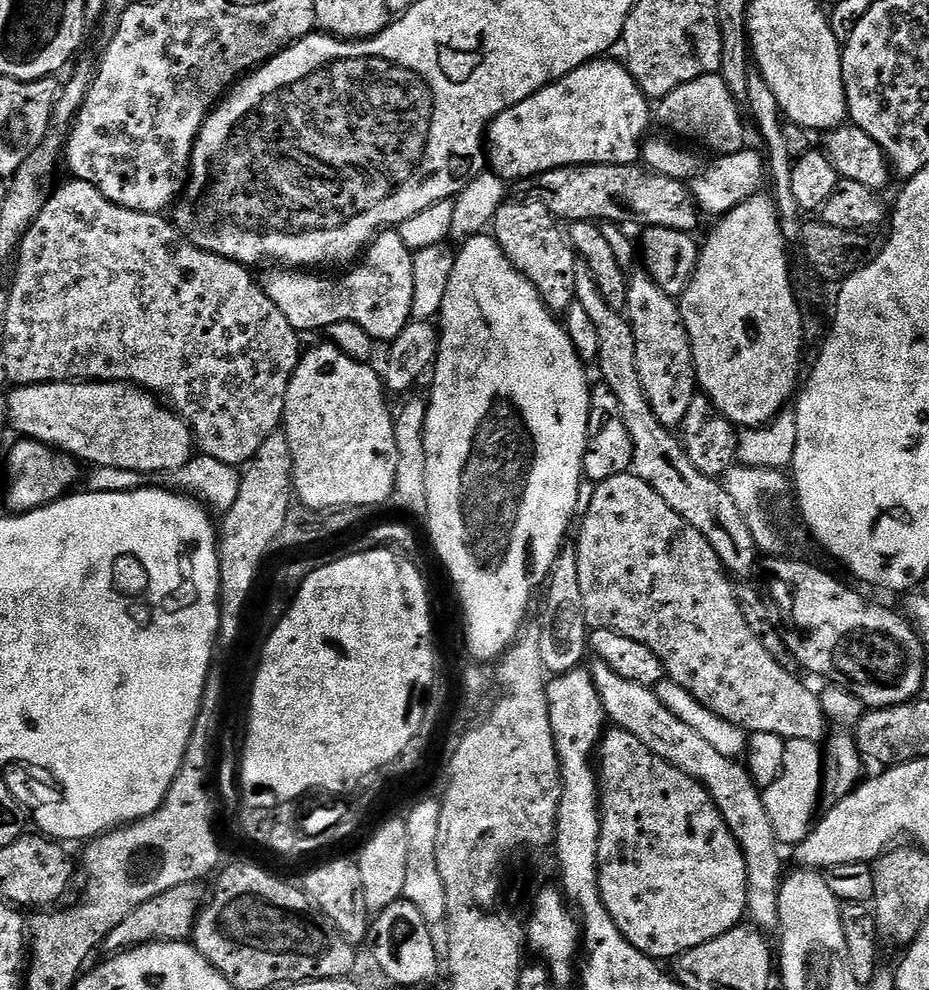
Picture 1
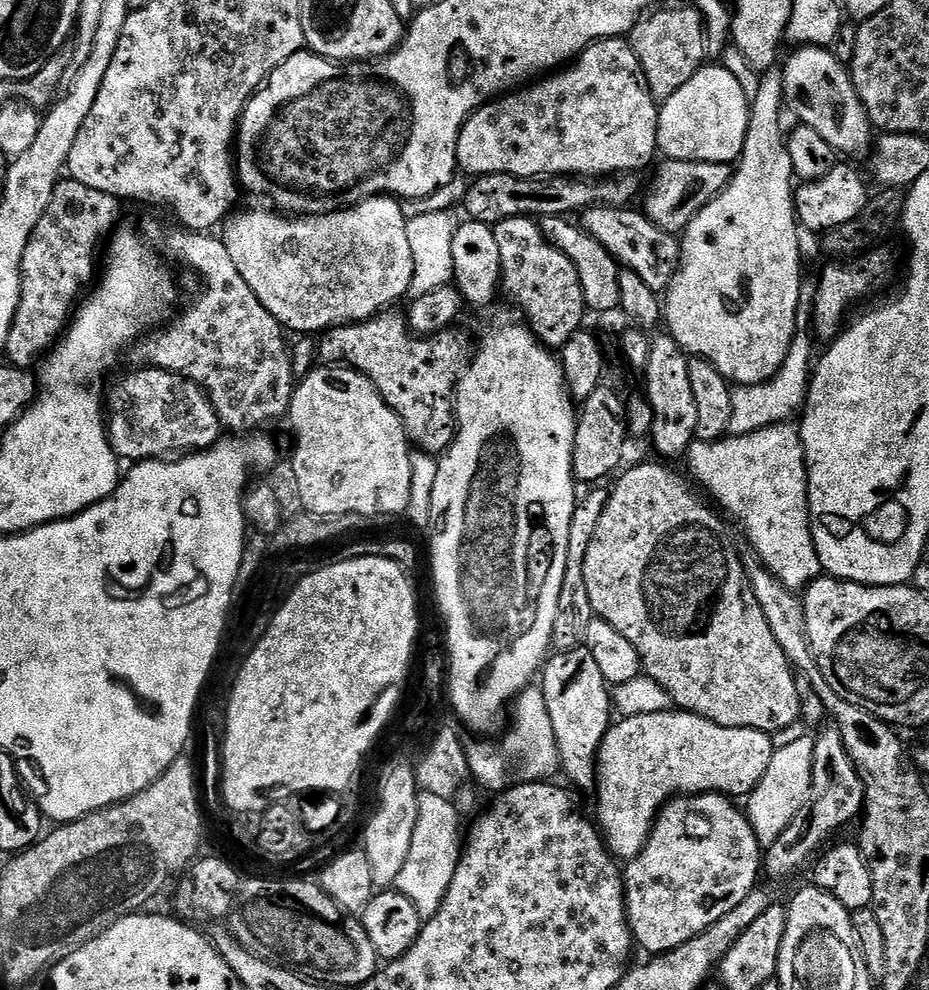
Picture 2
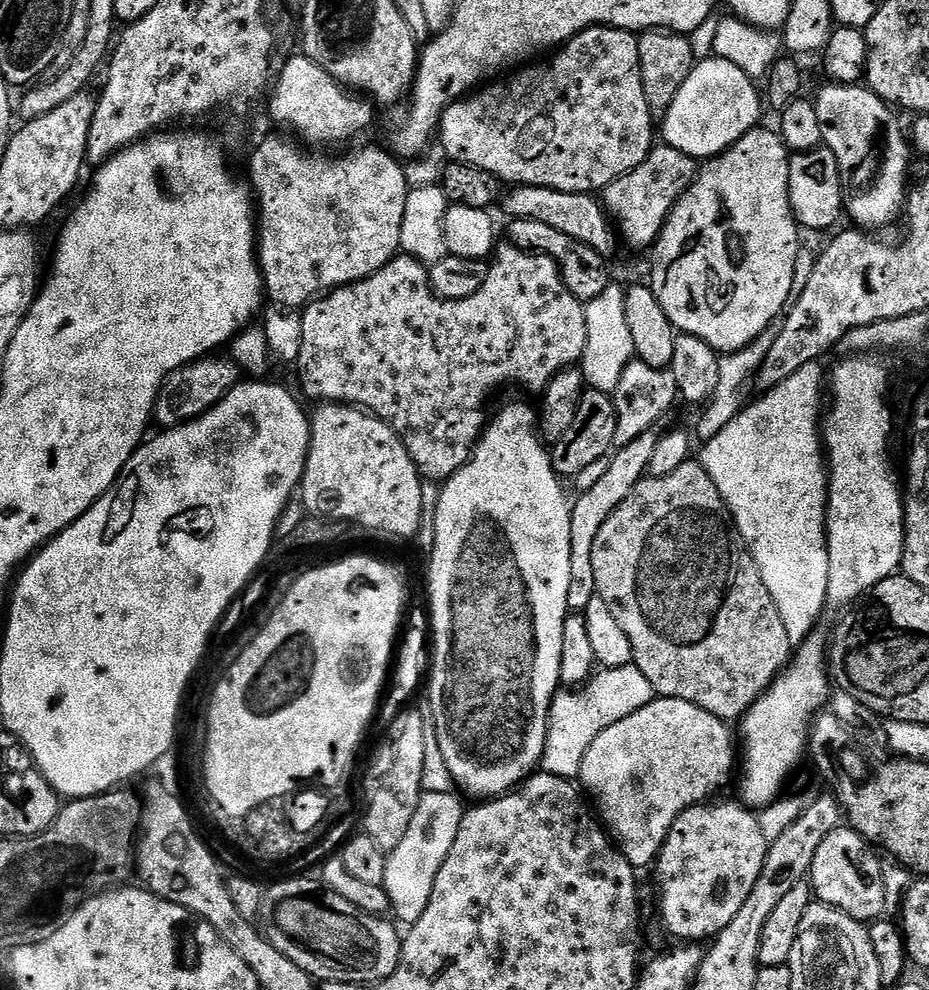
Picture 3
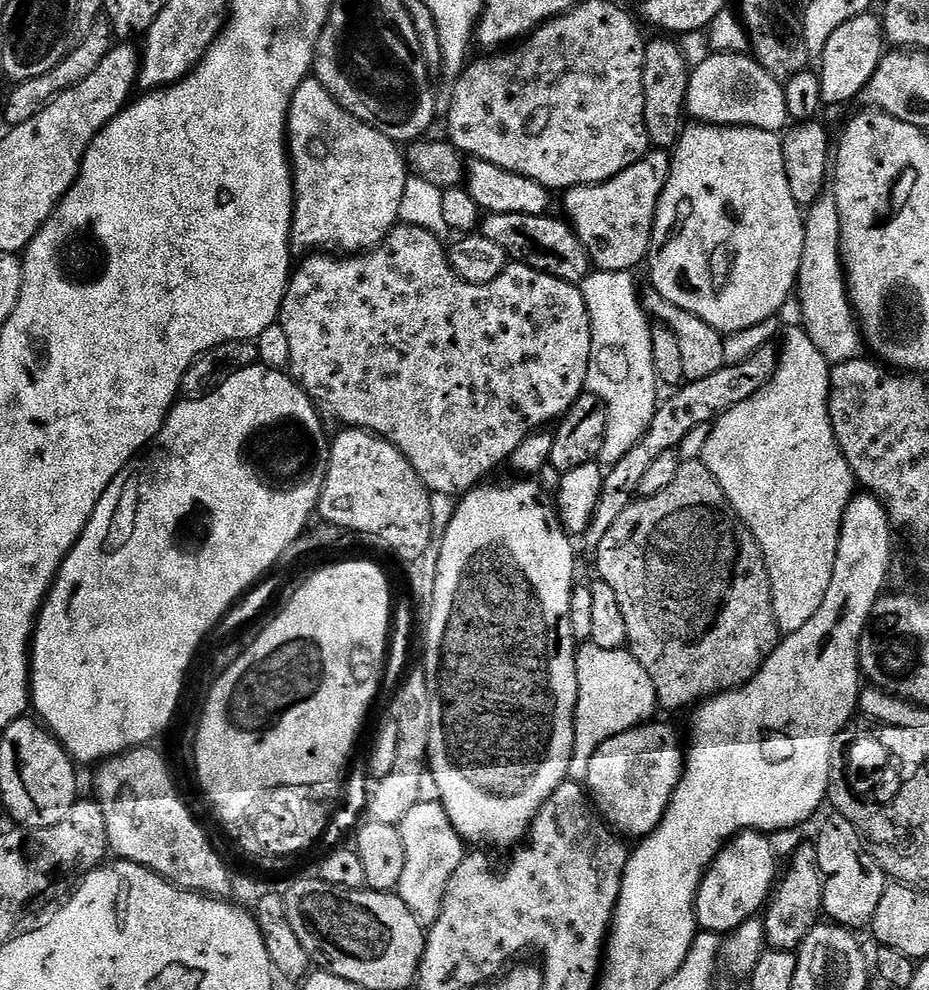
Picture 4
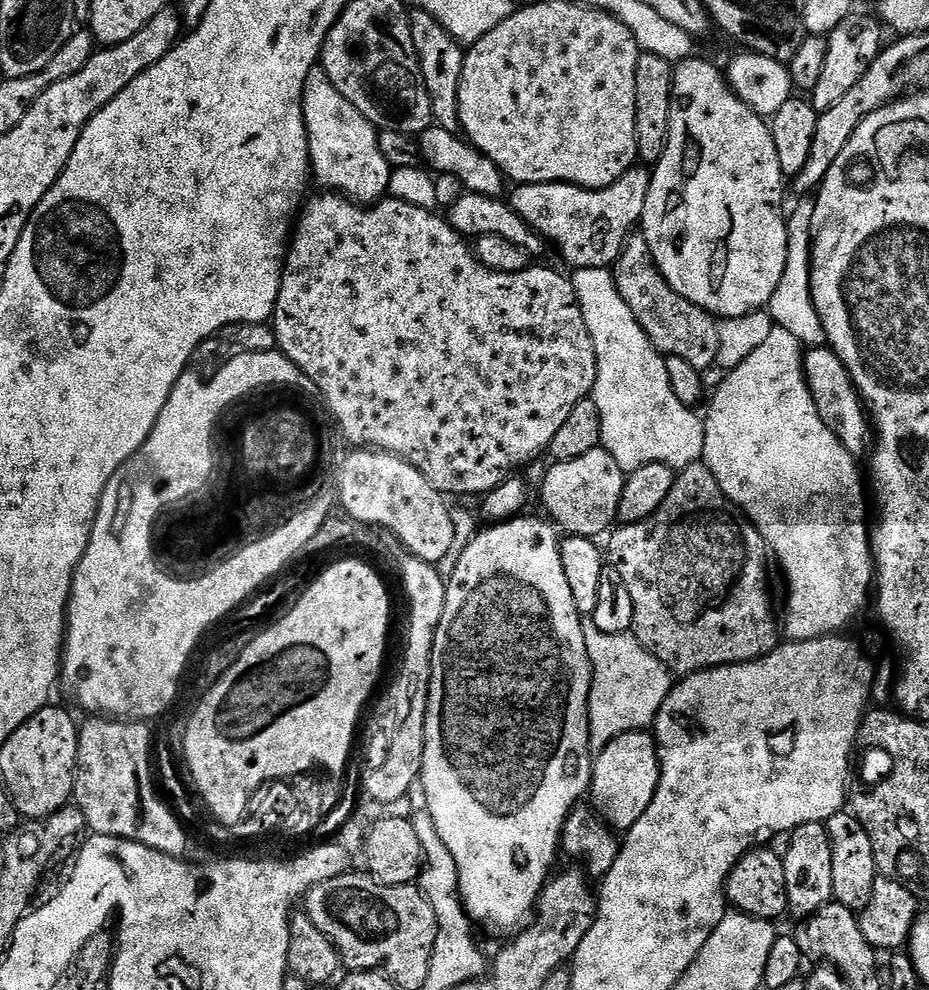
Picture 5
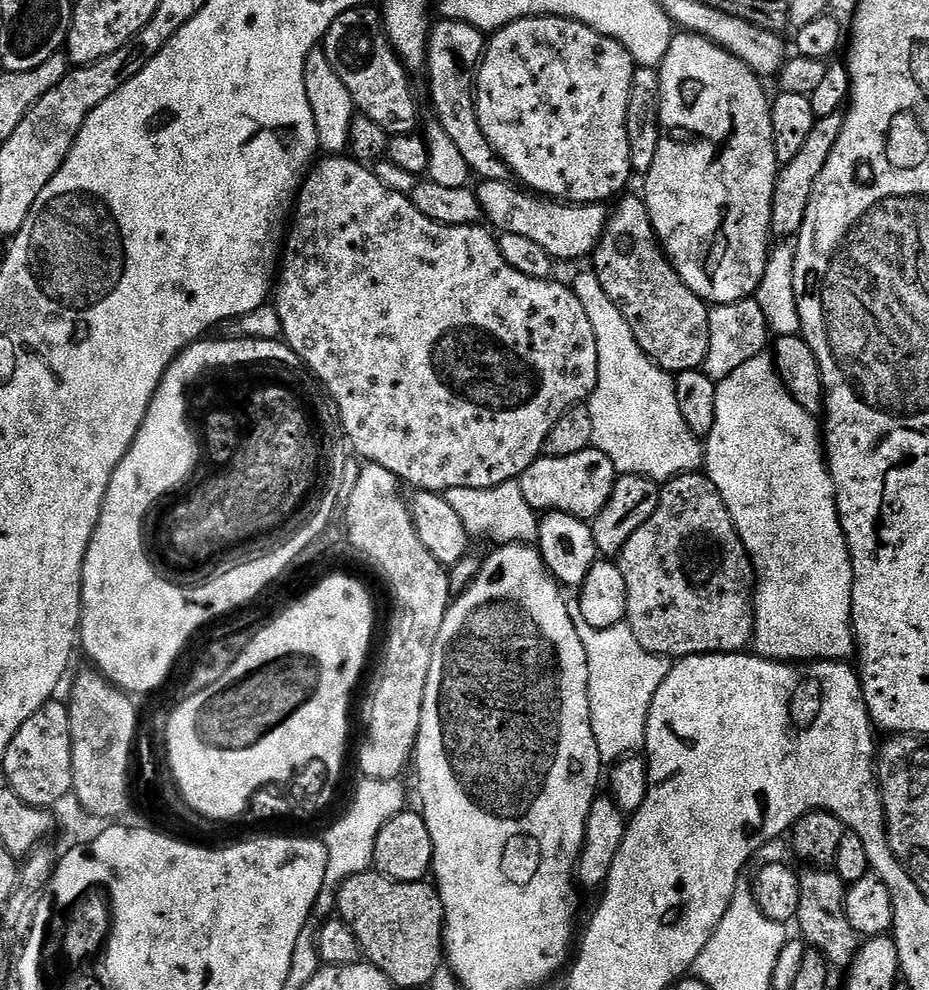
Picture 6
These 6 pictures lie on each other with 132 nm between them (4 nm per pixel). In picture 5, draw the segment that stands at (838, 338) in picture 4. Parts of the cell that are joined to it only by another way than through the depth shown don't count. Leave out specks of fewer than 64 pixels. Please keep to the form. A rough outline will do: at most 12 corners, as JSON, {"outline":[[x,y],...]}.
{"outline":[[811,199],[786,216],[786,270],[766,306],[805,349],[823,348],[812,301]]}

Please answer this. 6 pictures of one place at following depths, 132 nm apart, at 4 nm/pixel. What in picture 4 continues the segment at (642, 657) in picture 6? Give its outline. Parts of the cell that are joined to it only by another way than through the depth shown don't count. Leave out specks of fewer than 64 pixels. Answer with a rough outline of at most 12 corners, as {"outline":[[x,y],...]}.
{"outline":[[624,648],[576,653],[568,774],[610,738],[653,719],[650,674]]}

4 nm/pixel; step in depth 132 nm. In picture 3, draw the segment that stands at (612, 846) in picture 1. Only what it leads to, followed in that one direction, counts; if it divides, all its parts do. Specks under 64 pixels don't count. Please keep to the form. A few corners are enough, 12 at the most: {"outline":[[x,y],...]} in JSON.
{"outline":[[740,802],[696,804],[654,865],[664,928],[708,942],[770,842]]}

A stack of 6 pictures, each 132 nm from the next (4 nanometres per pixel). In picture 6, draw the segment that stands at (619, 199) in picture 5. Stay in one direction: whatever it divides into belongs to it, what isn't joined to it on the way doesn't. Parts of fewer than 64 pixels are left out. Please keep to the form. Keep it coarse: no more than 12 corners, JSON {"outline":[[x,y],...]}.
{"outline":[[507,180],[474,191],[497,233],[530,238],[556,262],[589,259],[610,212]]}

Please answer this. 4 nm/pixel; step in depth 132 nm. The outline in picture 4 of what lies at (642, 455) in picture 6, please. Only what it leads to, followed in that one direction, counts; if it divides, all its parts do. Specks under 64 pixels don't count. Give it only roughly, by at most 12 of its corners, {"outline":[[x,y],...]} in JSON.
{"outline":[[589,271],[587,391],[604,404],[599,463],[656,413],[652,331],[632,272]]}

